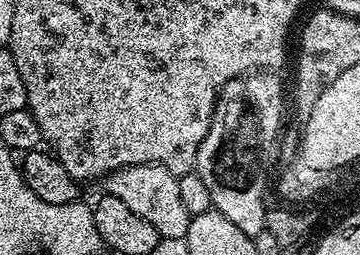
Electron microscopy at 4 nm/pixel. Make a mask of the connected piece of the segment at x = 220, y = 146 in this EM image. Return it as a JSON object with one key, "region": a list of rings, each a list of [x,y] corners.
{"region":[[[253,71],[243,77],[235,77],[233,81],[224,85],[219,97],[216,98],[206,139],[202,139],[202,147],[198,147],[194,170],[210,191],[212,209],[226,215],[226,219],[230,219],[230,223],[234,223],[238,231],[253,239],[259,233],[265,232],[264,224],[270,208],[268,176],[280,161],[280,124],[284,121],[284,89],[276,76],[277,74],[272,71]]]}

